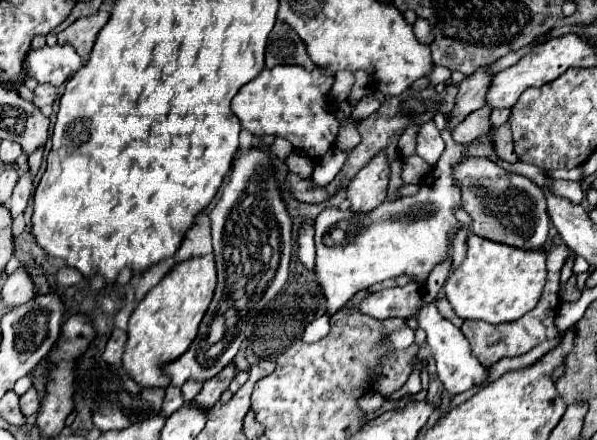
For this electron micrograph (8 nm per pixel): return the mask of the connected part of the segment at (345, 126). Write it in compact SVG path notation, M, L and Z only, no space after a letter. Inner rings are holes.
M350 118L344 119L341 122L337 140L338 137L341 139L341 150L351 150L361 142L360 134Z

